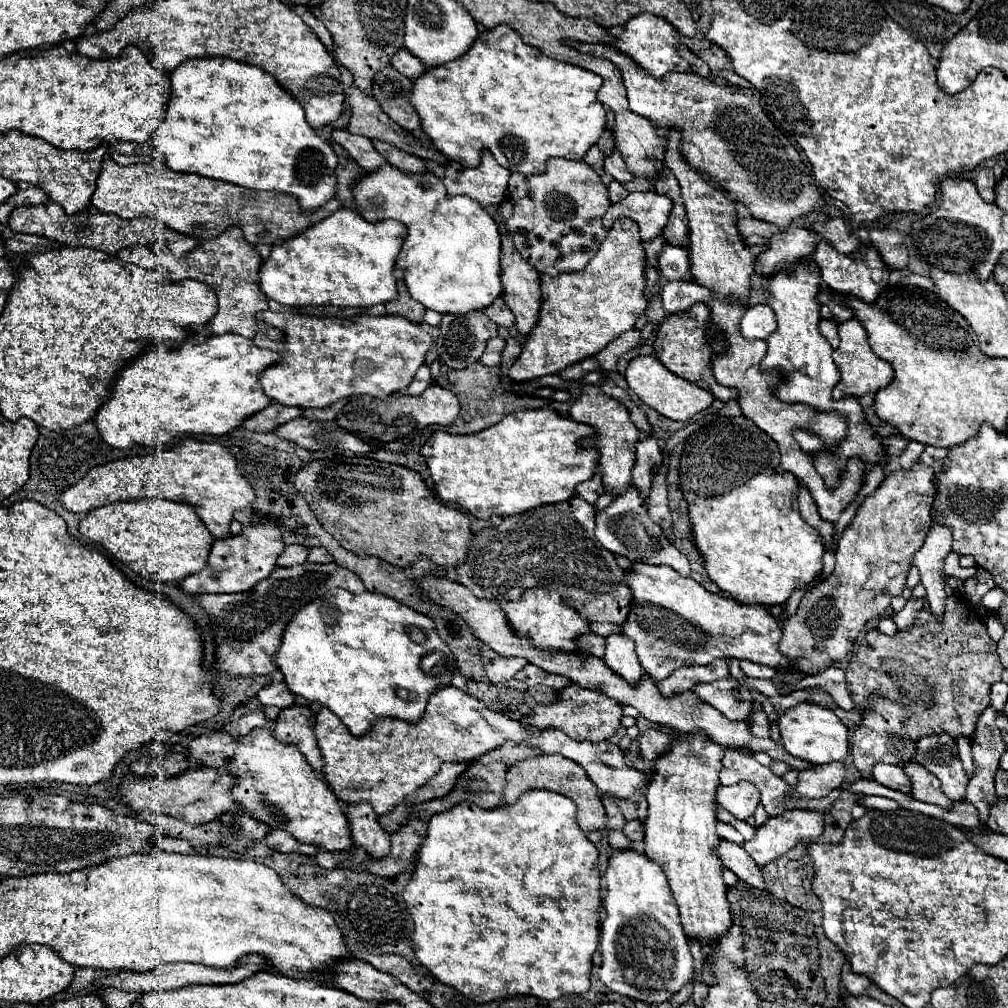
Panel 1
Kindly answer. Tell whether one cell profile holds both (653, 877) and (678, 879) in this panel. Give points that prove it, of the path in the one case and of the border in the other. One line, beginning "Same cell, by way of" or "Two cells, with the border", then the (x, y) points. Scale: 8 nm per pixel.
Two cells, with the border (641, 850), (664, 871), (680, 913), (684, 934), (689, 942)

